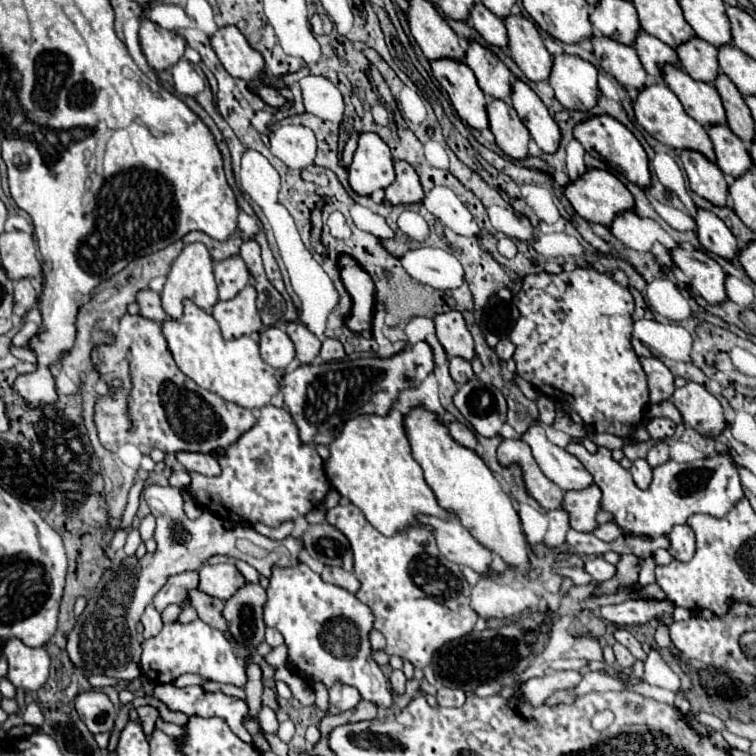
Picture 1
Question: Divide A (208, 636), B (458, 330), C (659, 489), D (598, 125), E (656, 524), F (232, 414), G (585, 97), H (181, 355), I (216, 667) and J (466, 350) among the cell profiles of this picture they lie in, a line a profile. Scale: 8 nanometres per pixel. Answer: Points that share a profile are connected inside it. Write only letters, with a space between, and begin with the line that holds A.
A I
B J
C E
D
F
G
H

